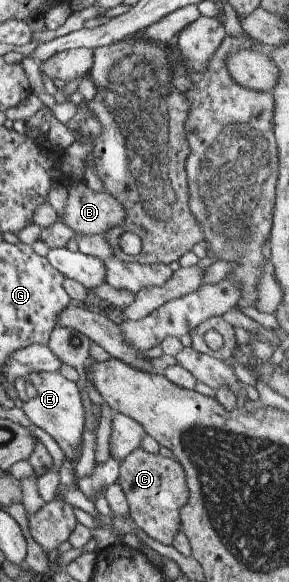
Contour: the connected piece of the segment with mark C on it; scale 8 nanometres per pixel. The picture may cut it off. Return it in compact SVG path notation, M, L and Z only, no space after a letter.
M136 448L121 459L117 480L126 498L129 516L135 525L154 541L170 545L174 535L181 530L179 511L189 494L182 466L171 458Z

